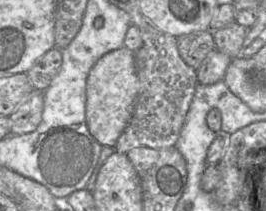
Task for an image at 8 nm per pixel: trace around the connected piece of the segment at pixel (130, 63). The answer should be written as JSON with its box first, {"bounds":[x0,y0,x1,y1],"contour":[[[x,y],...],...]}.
{"bounds":[86,46,139,147],"contour":[[[122,46],[104,54],[91,68],[86,82],[86,124],[90,134],[102,145],[114,147],[128,125],[139,91],[134,52]]]}

